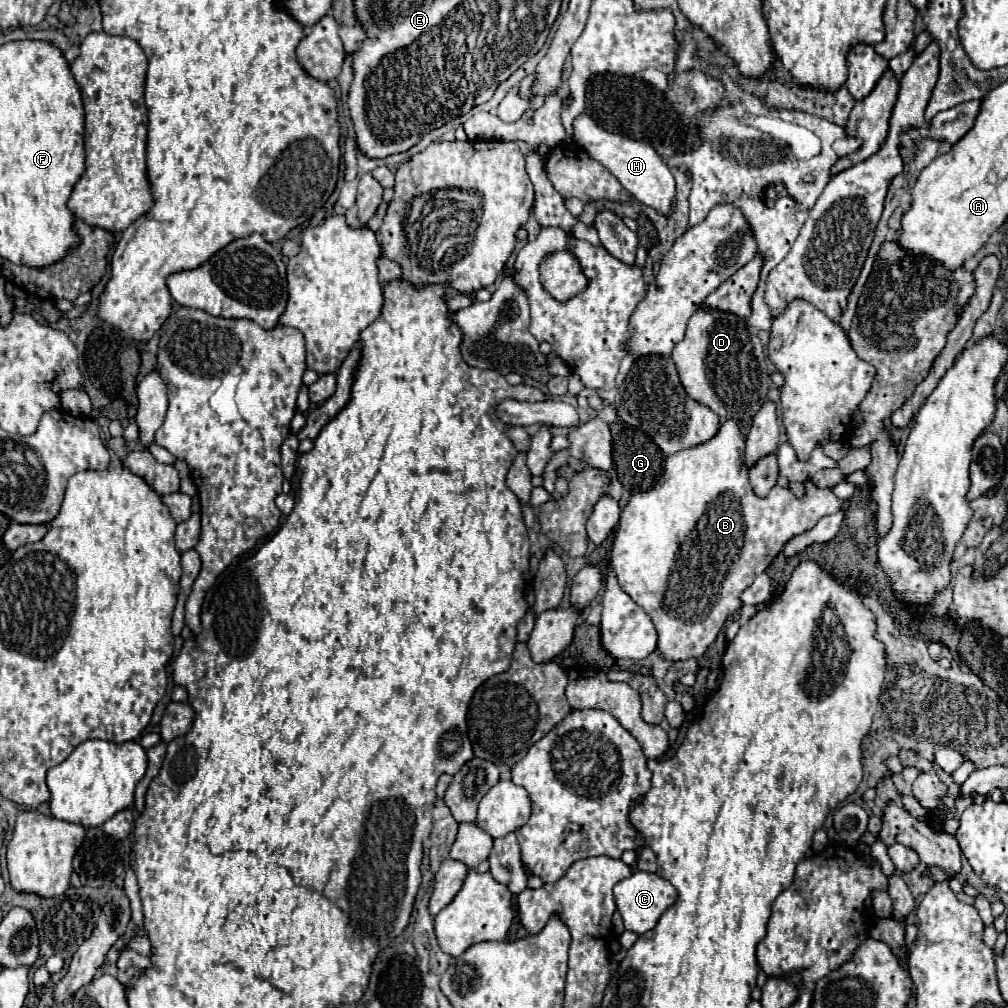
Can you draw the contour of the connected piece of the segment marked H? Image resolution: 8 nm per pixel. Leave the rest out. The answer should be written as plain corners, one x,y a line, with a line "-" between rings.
579,114
573,120
573,140
579,144
593,160
601,162
625,190
629,190
639,202
659,210
661,214
669,214
671,204
675,200
675,180
669,172
669,166
661,160
661,156
653,150
651,144
633,140
629,136
609,132
601,128
589,114

